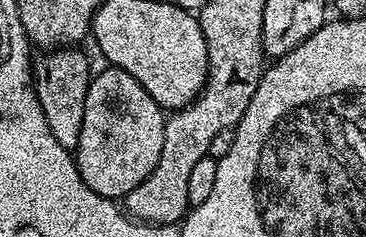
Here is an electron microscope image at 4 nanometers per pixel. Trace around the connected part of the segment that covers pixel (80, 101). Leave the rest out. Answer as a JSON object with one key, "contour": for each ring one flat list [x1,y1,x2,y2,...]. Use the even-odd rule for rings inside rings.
{"contour":[[80,47,54,49,43,54,35,62,34,84,38,103,42,103,42,115,54,134,54,139,69,151,75,150,78,135,82,135,82,119,86,115,86,91,94,76,94,69,88,66,88,57]]}

